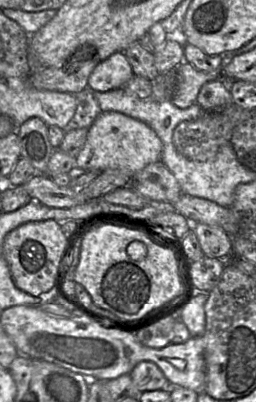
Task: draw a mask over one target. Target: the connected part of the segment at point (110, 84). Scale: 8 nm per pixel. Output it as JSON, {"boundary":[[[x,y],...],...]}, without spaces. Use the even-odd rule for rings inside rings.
{"boundary":[[[117,51],[94,68],[88,79],[88,87],[99,92],[123,88],[133,76],[125,53]]]}

